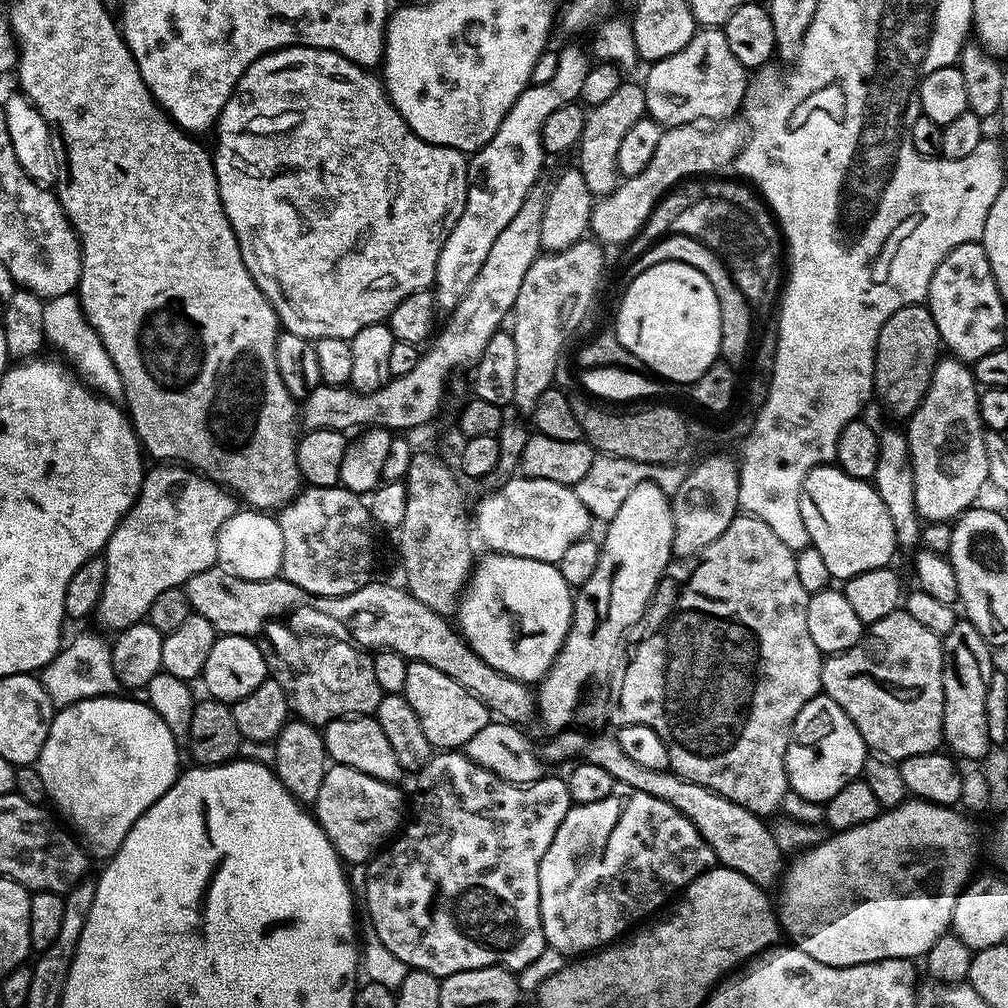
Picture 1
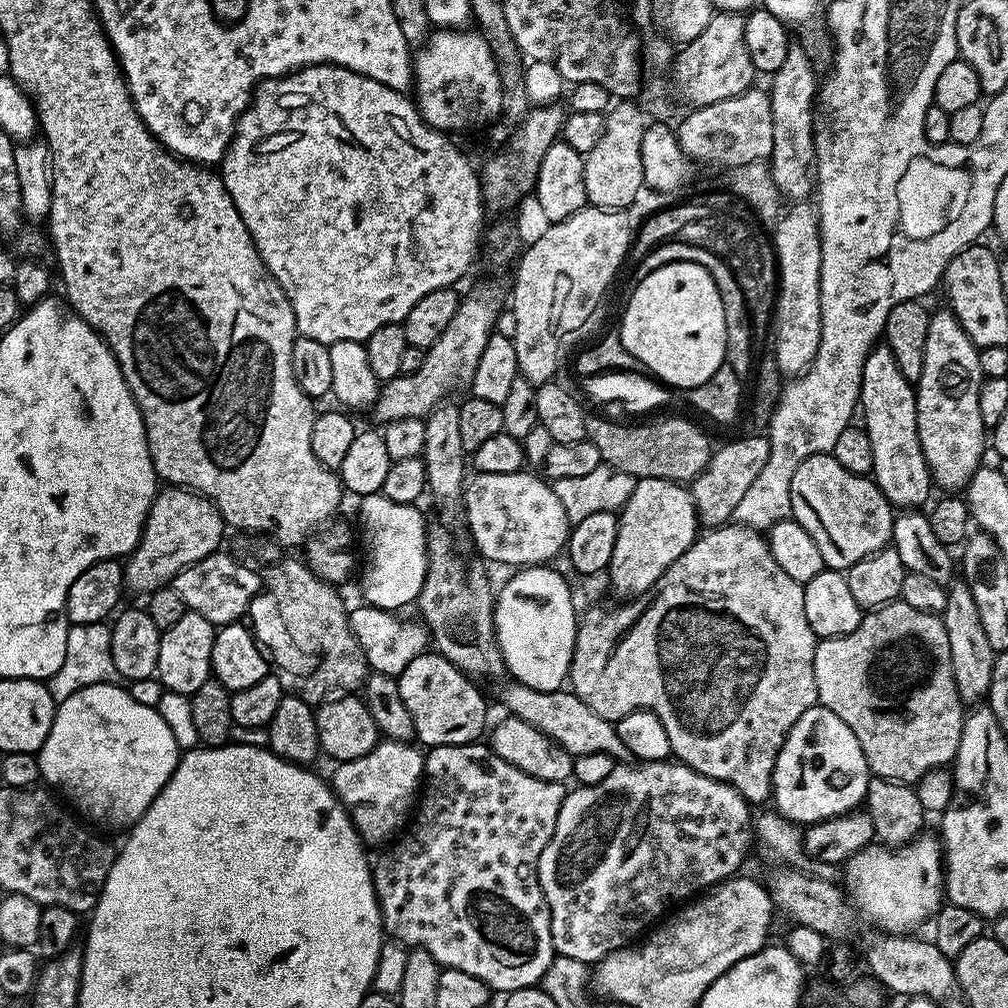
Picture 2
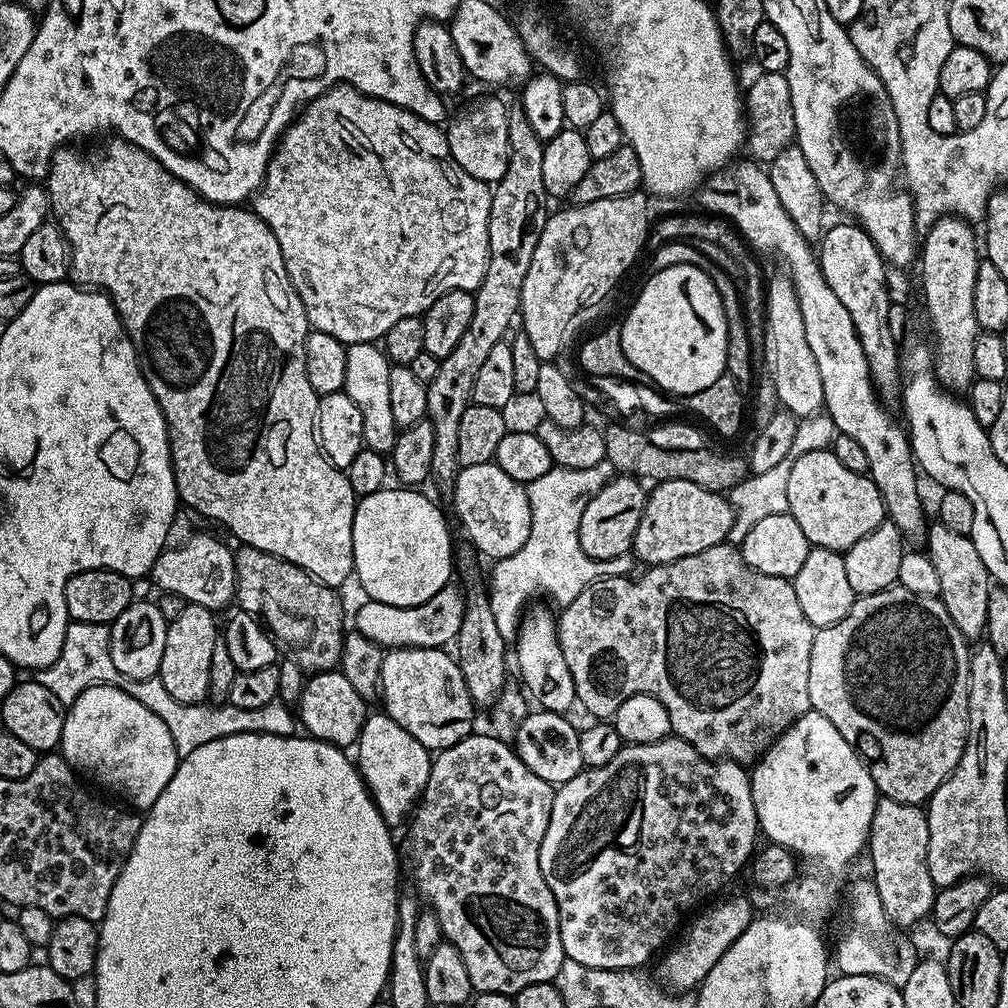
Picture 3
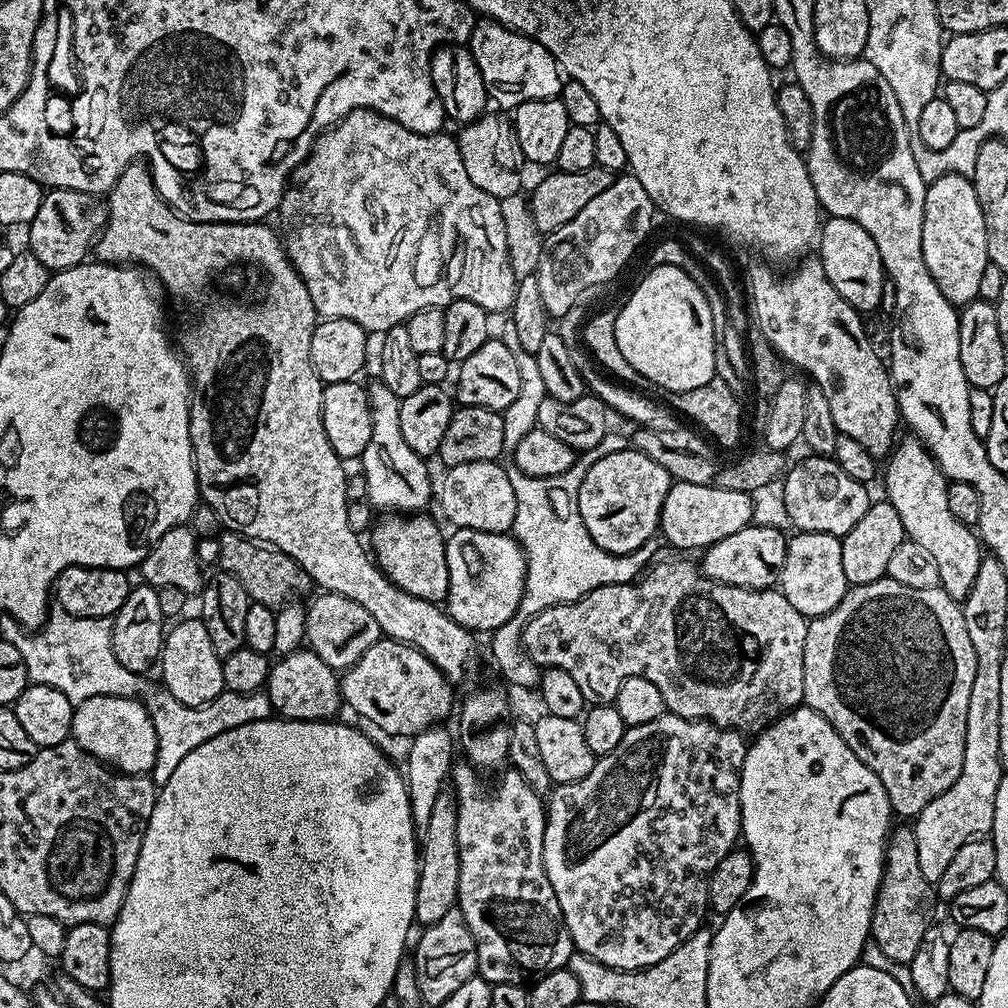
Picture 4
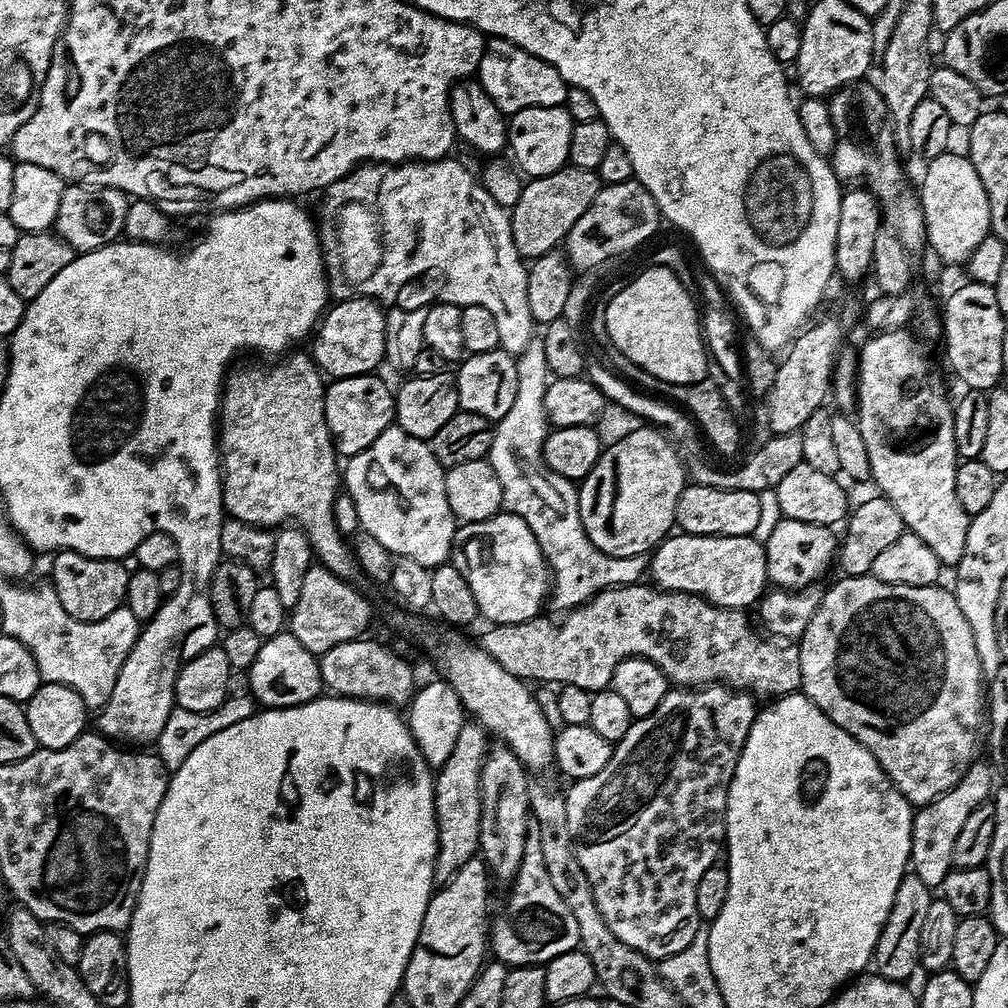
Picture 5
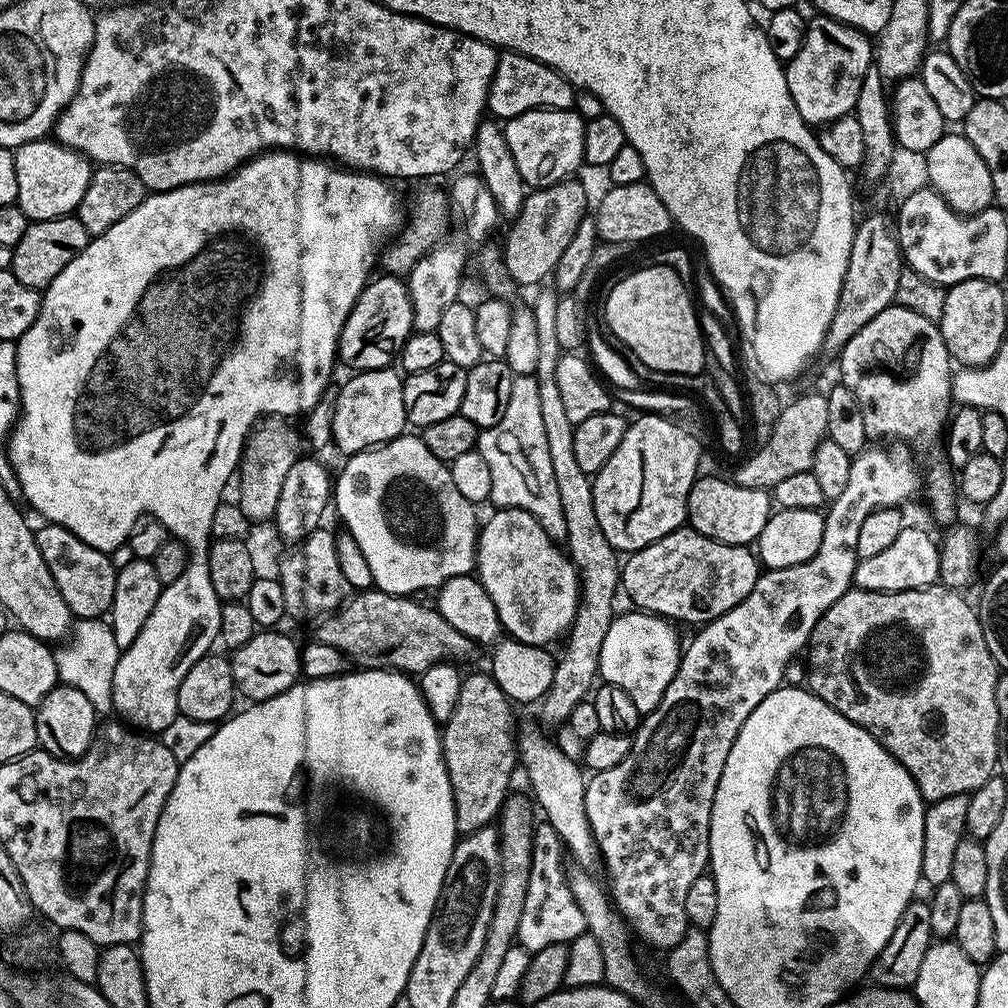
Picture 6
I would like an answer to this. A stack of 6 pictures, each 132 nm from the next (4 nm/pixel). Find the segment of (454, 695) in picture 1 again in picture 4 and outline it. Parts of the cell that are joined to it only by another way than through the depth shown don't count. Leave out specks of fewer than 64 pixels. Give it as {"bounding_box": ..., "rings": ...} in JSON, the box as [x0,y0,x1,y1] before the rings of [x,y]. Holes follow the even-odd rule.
{"bounding_box":[340,638,454,738],"rings":[[[381,638],[378,642],[374,642],[374,646],[370,646],[370,650],[366,650],[366,654],[362,654],[362,658],[358,658],[358,662],[354,662],[354,666],[347,669],[340,676],[340,695],[342,697],[343,703],[348,704],[361,716],[364,720],[369,720],[376,728],[381,728],[388,736],[405,736],[405,738],[411,738],[417,736],[422,730],[439,725],[444,722],[444,719],[448,715],[453,715],[454,704],[452,708],[452,688],[454,688],[453,681],[446,679],[444,672],[438,670],[438,666],[434,666],[434,662],[430,662],[430,658],[426,654],[422,654],[418,649],[411,648],[409,644],[403,644],[397,640],[390,640],[387,638]]]}

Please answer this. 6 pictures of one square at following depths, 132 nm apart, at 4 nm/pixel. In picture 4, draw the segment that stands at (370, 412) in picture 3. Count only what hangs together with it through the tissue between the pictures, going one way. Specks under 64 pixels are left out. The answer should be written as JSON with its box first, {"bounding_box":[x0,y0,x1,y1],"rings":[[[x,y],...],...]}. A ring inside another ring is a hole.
{"bounding_box":[362,382,434,514],"rings":[[[383,382],[369,383],[368,401],[372,411],[372,430],[370,446],[366,446],[362,457],[363,476],[368,487],[367,503],[376,508],[393,508],[396,514],[416,514],[424,510],[434,500],[434,476],[428,473],[425,457],[414,454],[410,446],[406,446],[406,438],[402,438],[402,426],[398,419],[401,397],[390,390]]]}

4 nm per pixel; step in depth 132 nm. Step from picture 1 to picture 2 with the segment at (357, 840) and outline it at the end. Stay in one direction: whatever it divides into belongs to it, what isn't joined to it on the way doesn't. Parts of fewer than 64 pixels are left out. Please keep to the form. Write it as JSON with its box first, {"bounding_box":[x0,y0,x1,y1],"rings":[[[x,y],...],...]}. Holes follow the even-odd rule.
{"bounding_box":[330,739,425,845],"rings":[[[383,739],[362,758],[341,761],[330,776],[333,791],[343,802],[352,824],[367,845],[383,845],[384,840],[403,824],[406,816],[411,815],[423,779],[425,757],[414,747],[407,741]]]}

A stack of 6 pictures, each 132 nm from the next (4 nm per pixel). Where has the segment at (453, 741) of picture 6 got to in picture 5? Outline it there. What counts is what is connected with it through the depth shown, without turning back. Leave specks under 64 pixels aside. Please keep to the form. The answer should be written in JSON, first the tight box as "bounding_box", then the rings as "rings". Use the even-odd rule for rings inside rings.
{"bounding_box":[434,722,490,885],"rings":[[[465,722],[462,730],[458,730],[458,738],[454,742],[454,750],[450,750],[450,758],[434,776],[434,814],[438,826],[438,850],[436,851],[437,885],[442,885],[470,858],[480,851],[480,819],[482,818],[482,802],[480,801],[480,771],[484,755],[490,747],[489,737],[483,728],[475,722]]]}

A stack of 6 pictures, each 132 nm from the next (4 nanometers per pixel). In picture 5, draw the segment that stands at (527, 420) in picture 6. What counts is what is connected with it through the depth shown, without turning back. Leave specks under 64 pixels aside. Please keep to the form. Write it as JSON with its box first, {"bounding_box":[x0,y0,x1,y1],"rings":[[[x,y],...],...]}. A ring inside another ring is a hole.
{"bounding_box":[486,338,650,610],"rings":[[[534,338],[526,346],[526,350],[516,356],[516,365],[518,366],[518,394],[514,398],[514,408],[506,410],[506,414],[501,420],[495,421],[492,434],[492,445],[486,457],[491,464],[494,474],[498,474],[498,482],[502,482],[502,502],[507,511],[513,512],[530,530],[534,530],[534,538],[538,538],[538,546],[542,550],[544,560],[548,564],[550,573],[550,604],[563,610],[571,610],[578,604],[584,604],[591,600],[596,593],[603,588],[618,588],[622,584],[634,584],[641,579],[640,576],[649,571],[650,560],[647,555],[642,556],[608,556],[602,550],[590,542],[590,538],[584,532],[582,518],[580,517],[580,498],[578,488],[573,481],[562,478],[554,474],[544,465],[543,459],[534,455],[534,444],[528,436],[521,440],[516,440],[516,415],[517,410],[522,408],[543,409],[544,395],[548,389],[550,373],[548,363],[546,362],[546,350],[544,341],[540,338]]]}

